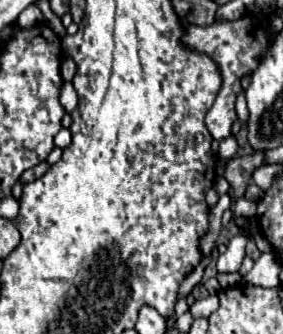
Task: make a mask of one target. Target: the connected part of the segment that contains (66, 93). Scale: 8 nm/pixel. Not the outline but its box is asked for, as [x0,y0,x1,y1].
[59,82,77,112]

